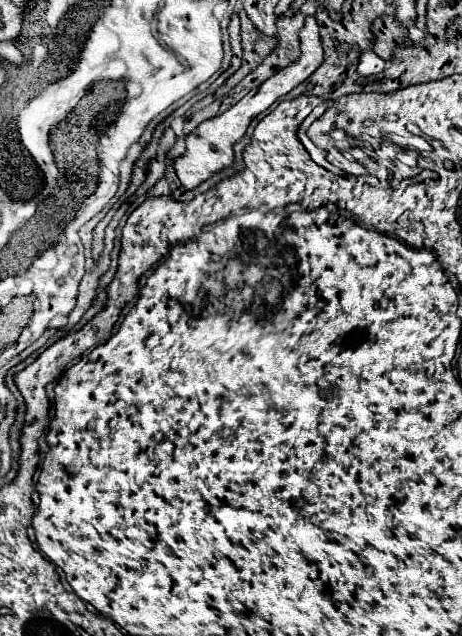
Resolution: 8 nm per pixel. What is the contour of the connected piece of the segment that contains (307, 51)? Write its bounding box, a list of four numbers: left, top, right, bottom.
[175,17,323,189]

